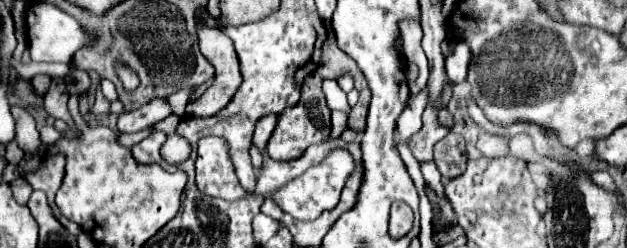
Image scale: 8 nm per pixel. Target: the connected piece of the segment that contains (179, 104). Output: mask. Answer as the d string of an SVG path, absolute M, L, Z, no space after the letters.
M180 89L178 93L172 93L172 95L168 95L168 103L172 105L172 113L176 113L176 115L184 115L184 109L186 109L186 103L190 101L190 97L192 97L192 91L184 91L184 89Z

